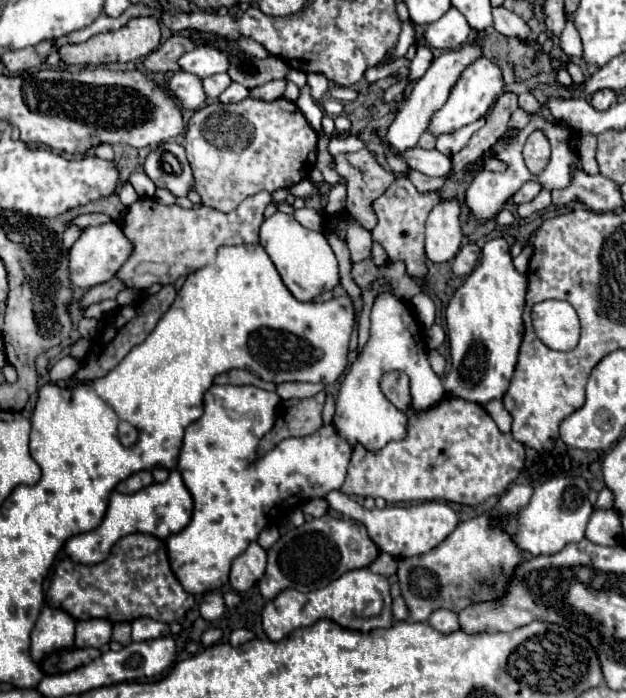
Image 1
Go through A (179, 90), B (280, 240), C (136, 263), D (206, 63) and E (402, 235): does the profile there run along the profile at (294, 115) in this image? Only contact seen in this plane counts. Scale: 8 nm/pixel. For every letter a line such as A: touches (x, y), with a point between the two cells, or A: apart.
A: touches (200, 108)
B: apart
C: touches (239, 203)
D: apart
E: apart

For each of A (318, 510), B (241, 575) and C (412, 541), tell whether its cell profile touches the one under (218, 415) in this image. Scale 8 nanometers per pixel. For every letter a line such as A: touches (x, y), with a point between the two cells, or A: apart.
A: touches (312, 499)
B: touches (235, 559)
C: touches (331, 491)

